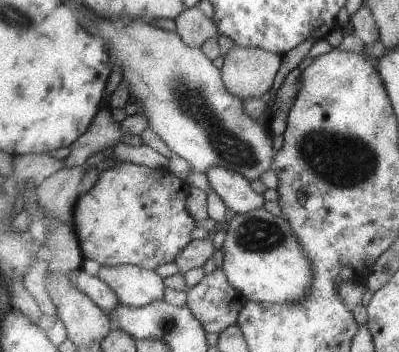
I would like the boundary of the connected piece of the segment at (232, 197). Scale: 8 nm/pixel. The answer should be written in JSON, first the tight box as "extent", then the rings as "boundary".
{"extent":[205,166,266,214],"boundary":[[[220,166],[205,171],[211,189],[224,200],[226,207],[236,214],[248,213],[261,208],[266,201],[261,193],[254,191],[251,181],[240,172]]]}

